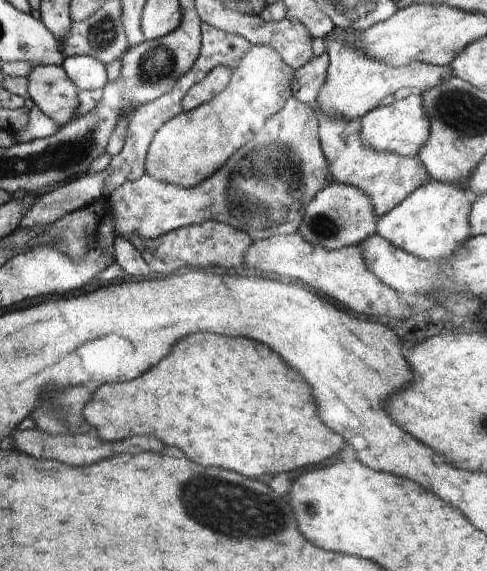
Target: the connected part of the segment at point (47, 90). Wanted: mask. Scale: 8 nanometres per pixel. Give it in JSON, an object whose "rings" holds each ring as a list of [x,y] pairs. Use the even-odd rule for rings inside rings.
{"rings":[[[36,65],[26,77],[29,80],[28,94],[34,104],[49,117],[52,117],[60,126],[68,124],[78,114],[79,98],[76,98],[76,85],[62,66]]]}

